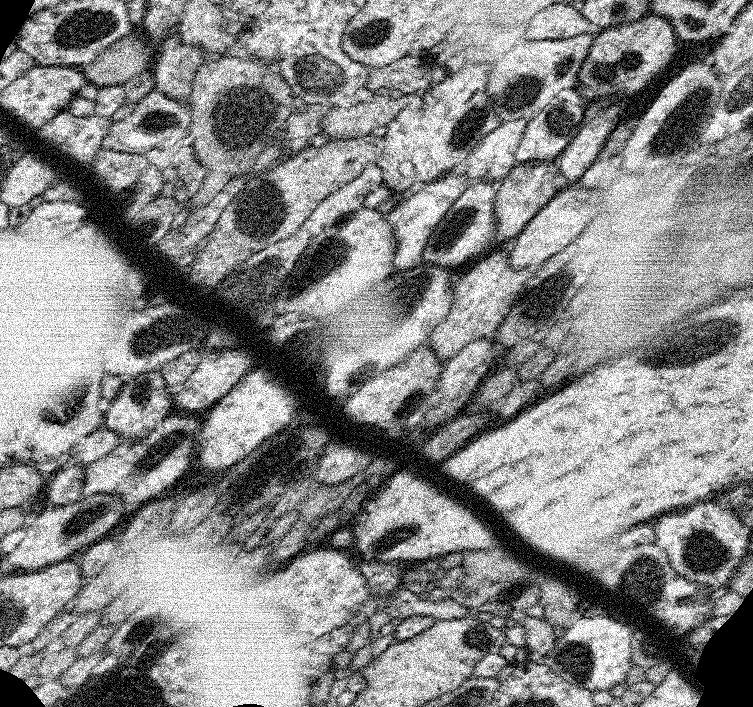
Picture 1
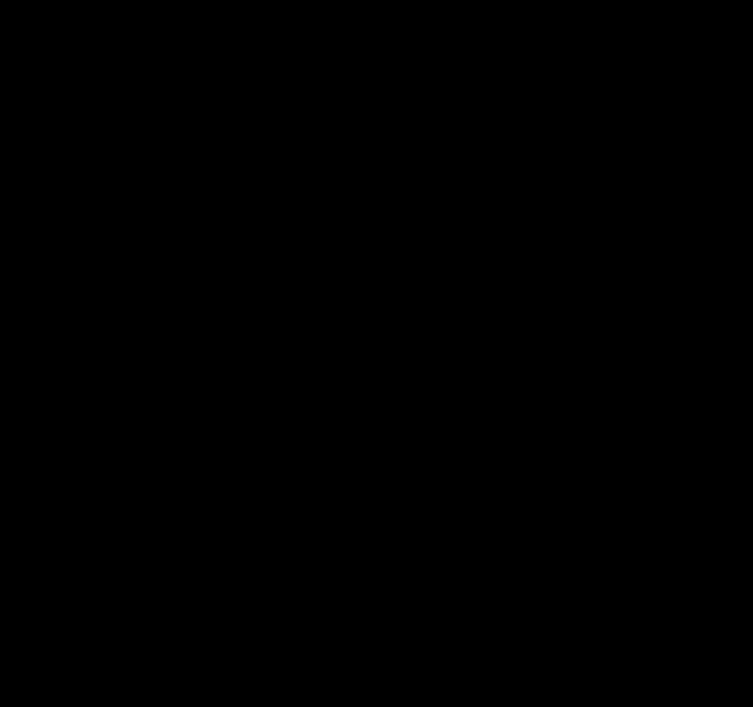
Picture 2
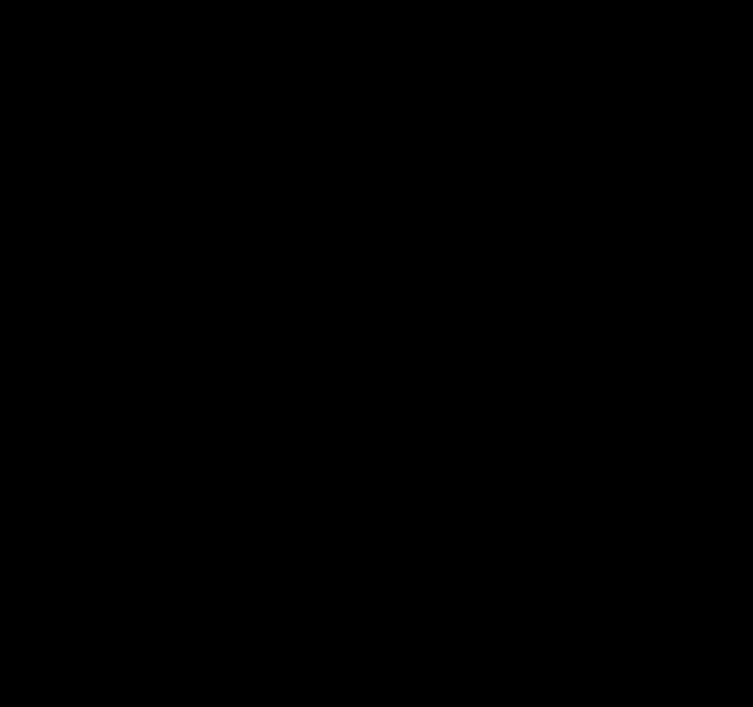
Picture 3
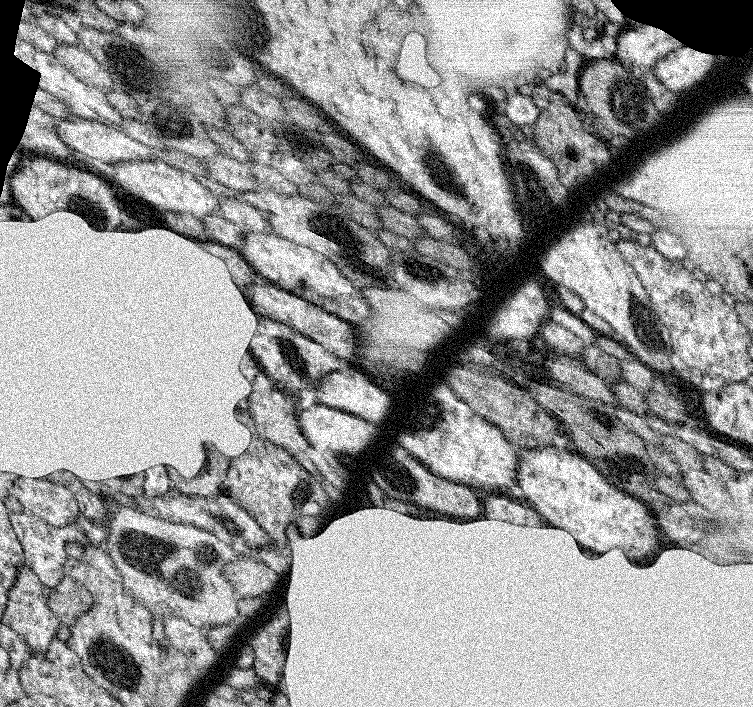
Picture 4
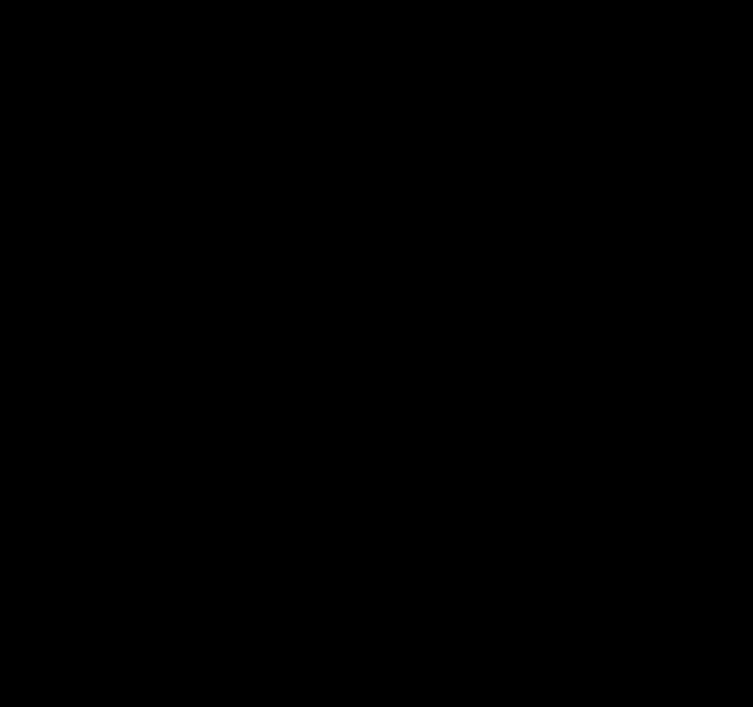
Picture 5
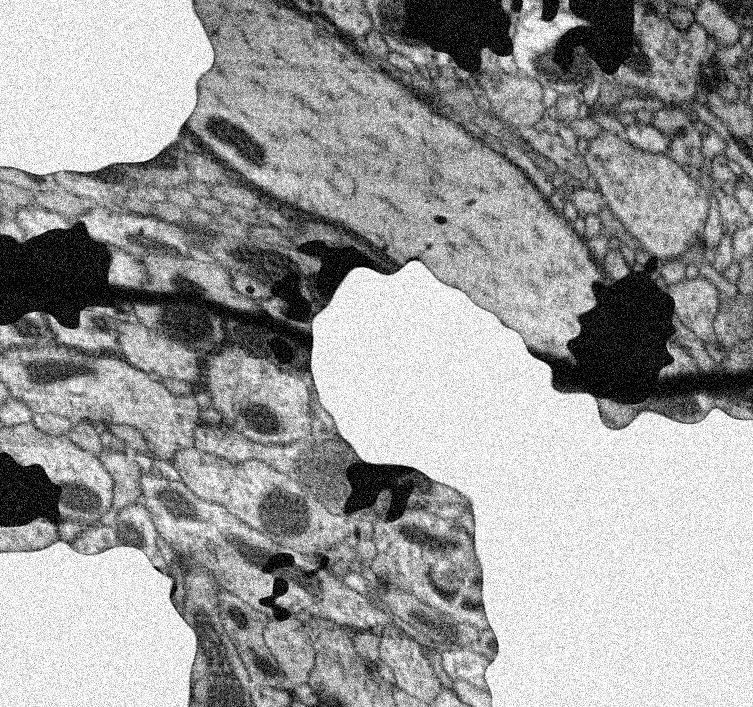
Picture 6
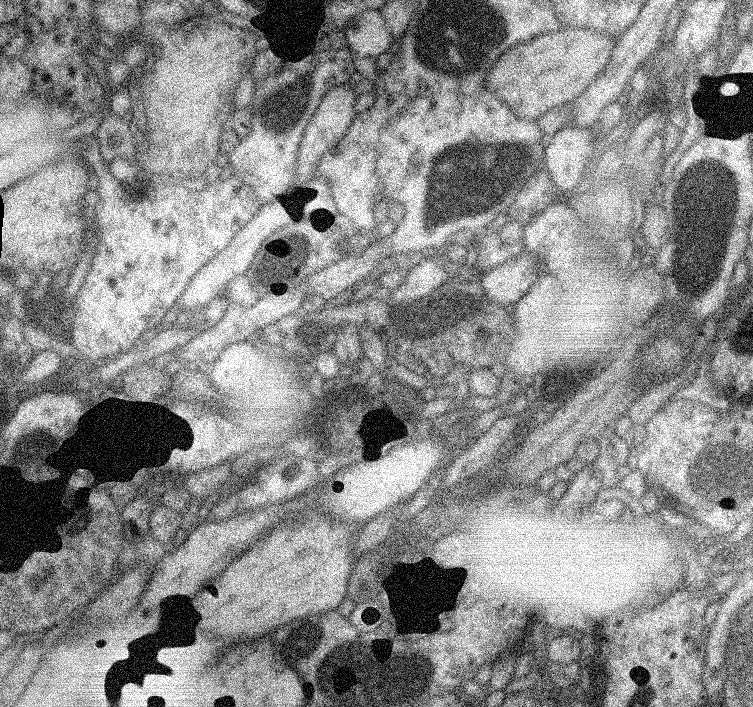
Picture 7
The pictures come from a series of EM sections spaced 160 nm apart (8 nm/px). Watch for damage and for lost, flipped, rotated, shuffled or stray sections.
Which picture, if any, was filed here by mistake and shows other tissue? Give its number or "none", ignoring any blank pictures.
7

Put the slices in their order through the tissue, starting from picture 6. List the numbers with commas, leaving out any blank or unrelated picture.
6, 1, 4

